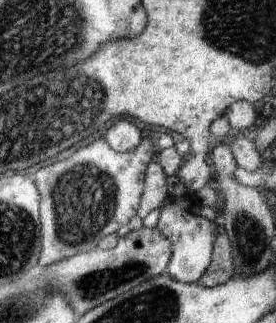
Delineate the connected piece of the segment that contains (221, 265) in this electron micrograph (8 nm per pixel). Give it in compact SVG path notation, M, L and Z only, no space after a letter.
M221 231L215 238L212 251L212 260L206 272L196 281L197 284L212 288L228 282L235 277L236 267L232 258L230 239Z

